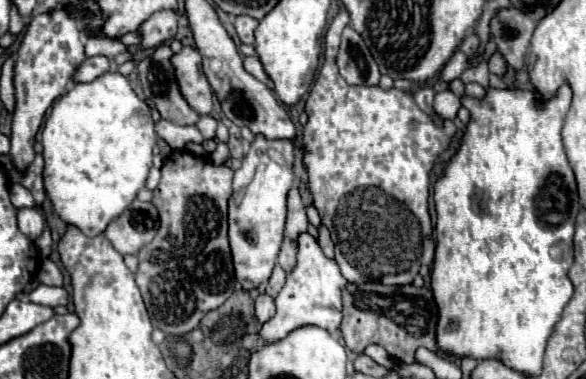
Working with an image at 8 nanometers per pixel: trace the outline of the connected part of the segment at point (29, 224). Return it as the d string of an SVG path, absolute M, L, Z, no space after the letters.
M18 208L16 218L18 218L18 228L20 228L30 240L36 240L36 238L42 234L44 218L38 214L36 208Z

